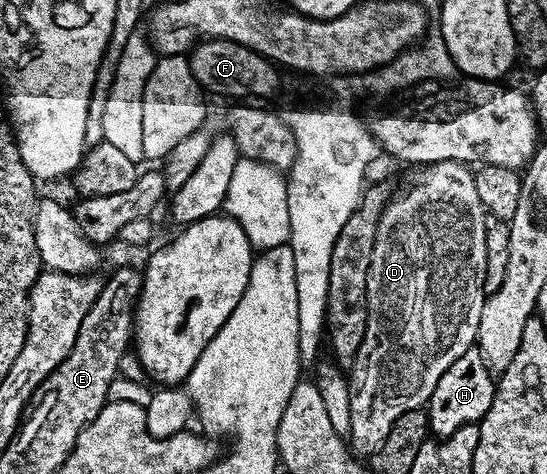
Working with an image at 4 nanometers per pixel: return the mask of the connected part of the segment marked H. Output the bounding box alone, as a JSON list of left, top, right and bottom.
[428,347,495,439]

